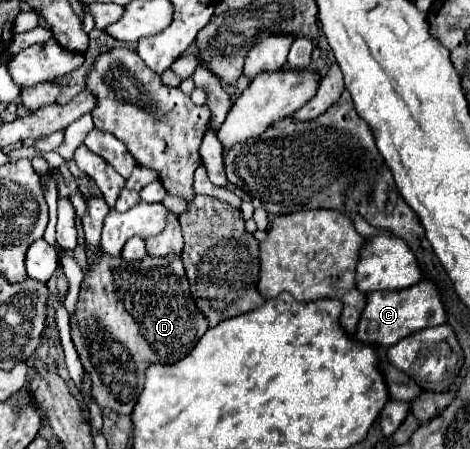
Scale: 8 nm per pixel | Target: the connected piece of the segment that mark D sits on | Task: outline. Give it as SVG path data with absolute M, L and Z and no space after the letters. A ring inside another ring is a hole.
M180 253L166 257L146 257L140 261L126 261L122 257L100 255L88 277L82 281L78 311L72 319L72 341L80 355L82 365L92 377L92 395L100 409L112 409L120 415L132 415L138 397L144 389L144 373L154 365L174 365L184 359L198 339L208 331L208 321L196 307L188 279L182 267ZM114 343L120 343L126 355L114 355Z

